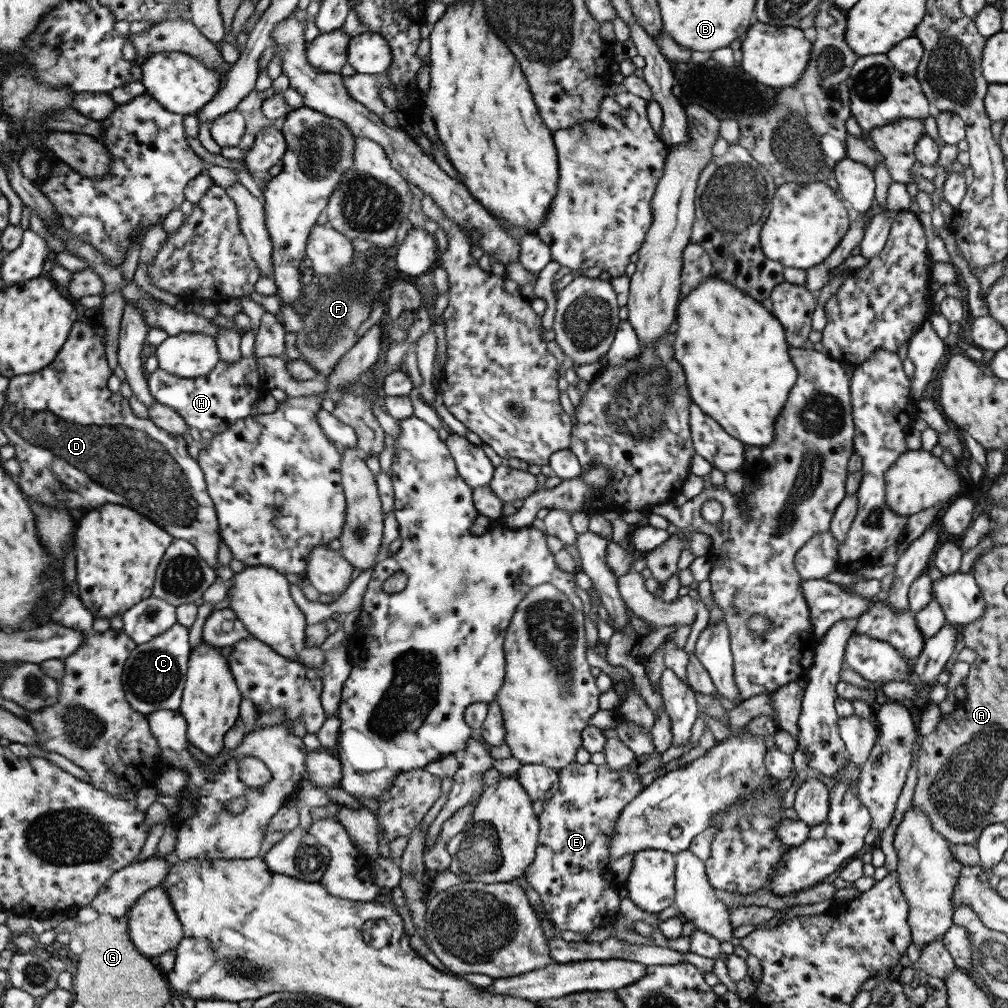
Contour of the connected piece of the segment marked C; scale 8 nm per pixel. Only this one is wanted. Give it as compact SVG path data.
M175 623L165 632L154 636L149 642L136 645L137 650L133 650L133 658L129 658L129 662L124 662L124 694L132 709L146 716L154 710L178 709L190 653L187 629Z

